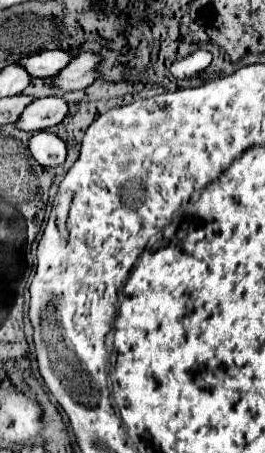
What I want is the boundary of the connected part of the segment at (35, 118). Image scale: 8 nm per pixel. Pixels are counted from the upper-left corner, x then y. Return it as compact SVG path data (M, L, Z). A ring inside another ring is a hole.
M62 97L34 99L26 107L16 125L24 131L40 131L58 125L66 117L66 113L68 113L68 101Z

